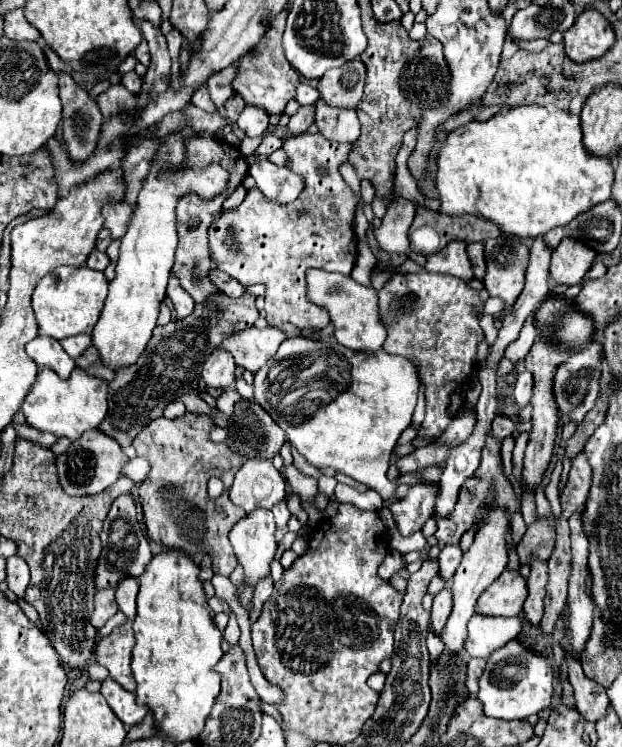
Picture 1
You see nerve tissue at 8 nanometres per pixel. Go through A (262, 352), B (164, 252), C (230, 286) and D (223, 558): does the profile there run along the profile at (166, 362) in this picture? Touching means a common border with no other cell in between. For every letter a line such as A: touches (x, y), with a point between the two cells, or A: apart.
A: touches (235, 333)
B: touches (141, 352)
C: touches (237, 297)
D: touches (143, 427)

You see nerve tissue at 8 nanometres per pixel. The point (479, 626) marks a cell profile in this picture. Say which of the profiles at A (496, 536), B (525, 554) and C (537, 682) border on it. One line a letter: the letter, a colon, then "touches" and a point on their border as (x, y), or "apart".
A: touches (466, 632)
B: apart
C: touches (503, 645)

